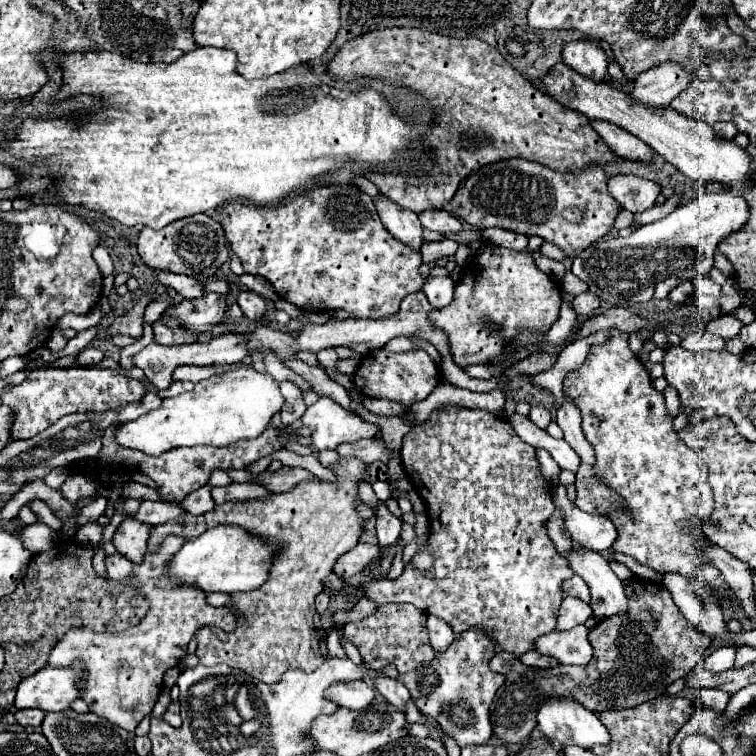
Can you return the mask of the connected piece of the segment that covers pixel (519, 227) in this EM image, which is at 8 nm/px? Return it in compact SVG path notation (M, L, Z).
M512 158L512 160L492 162L476 172L472 172L468 176L466 184L462 184L458 188L456 196L450 200L446 210L450 210L450 214L460 216L462 220L466 220L468 224L472 224L480 230L504 228L504 230L512 230L512 232L518 232L524 236L536 234L536 236L544 238L546 242L552 242L554 246L558 246L566 258L574 258L578 252L582 252L596 240L604 238L612 230L614 218L622 208L608 194L606 174L600 166L588 166L580 172L558 172L558 170L546 168L546 166L530 162L530 160Z

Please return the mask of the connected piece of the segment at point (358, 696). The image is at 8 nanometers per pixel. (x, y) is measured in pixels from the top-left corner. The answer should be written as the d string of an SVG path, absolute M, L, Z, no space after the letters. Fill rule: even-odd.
M364 680L356 682L340 682L328 688L328 698L340 702L342 708L348 710L364 710L374 700L374 688Z

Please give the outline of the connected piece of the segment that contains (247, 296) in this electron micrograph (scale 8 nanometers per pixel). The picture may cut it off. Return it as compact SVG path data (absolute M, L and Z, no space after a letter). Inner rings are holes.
M244 290L238 294L238 306L242 308L244 316L250 320L262 320L266 314L266 300L250 290Z

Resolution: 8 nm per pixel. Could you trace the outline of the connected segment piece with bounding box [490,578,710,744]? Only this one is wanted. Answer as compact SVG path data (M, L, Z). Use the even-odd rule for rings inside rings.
M628 580L630 610L622 616L600 620L590 630L594 656L586 666L568 666L568 670L528 668L516 660L516 666L504 666L504 686L490 704L494 734L506 744L522 744L536 728L536 712L550 698L568 698L600 714L604 710L636 708L666 694L668 686L688 676L702 662L710 638L692 628L676 608L670 592L656 582Z

